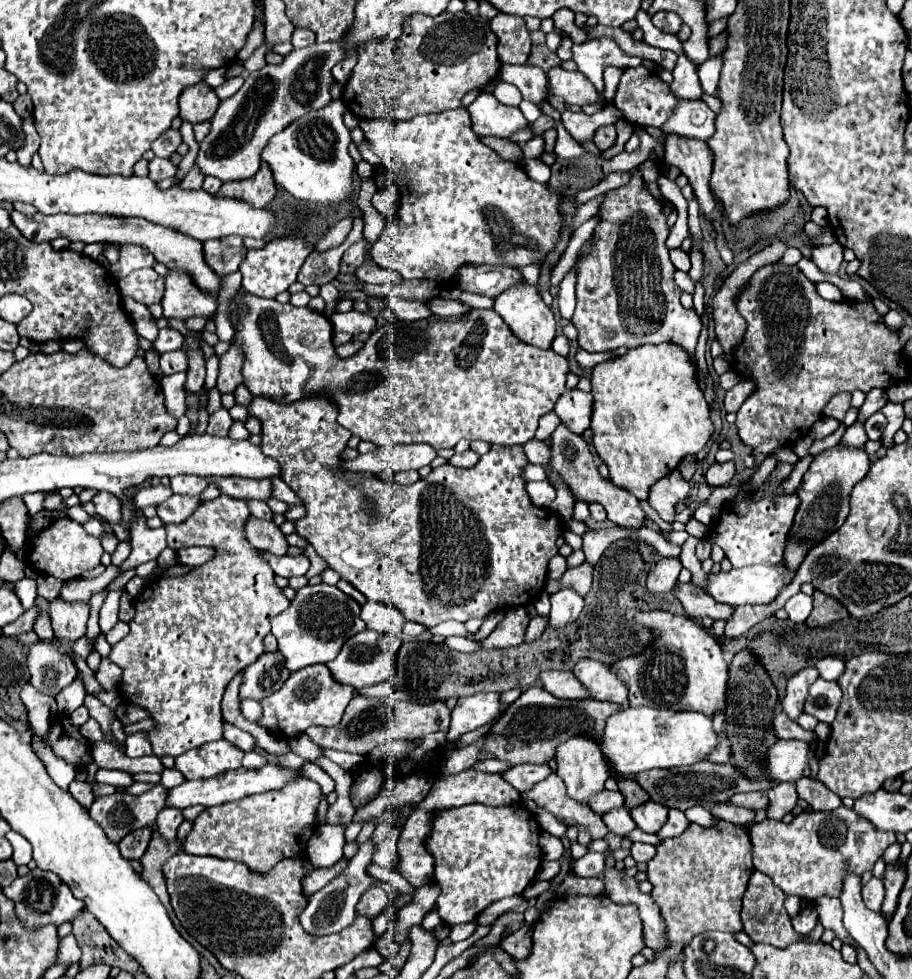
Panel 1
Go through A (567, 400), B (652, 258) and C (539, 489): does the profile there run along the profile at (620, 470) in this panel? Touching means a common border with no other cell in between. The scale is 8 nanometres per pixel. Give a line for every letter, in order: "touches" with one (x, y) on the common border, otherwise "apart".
A: touches (592, 408)
B: touches (667, 342)
C: apart

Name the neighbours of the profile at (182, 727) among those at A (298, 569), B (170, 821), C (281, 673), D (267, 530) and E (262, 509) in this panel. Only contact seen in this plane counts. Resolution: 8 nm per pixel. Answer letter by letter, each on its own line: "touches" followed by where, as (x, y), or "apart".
A: touches (268, 563)
B: apart
C: touches (253, 661)
D: touches (248, 539)
E: touches (249, 508)

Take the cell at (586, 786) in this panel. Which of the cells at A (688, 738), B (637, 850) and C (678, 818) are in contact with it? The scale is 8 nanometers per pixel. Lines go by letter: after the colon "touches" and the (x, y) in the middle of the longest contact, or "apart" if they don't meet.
A: touches (602, 755)
B: apart
C: apart

